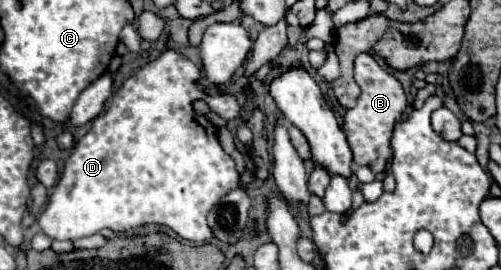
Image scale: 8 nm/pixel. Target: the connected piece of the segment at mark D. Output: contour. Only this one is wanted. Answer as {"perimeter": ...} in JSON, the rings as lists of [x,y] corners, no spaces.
{"perimeter":[[[166,48],[156,60],[140,68],[134,76],[112,96],[110,106],[92,120],[90,130],[74,144],[70,158],[64,164],[64,176],[60,176],[38,224],[44,234],[54,240],[76,240],[92,236],[102,228],[114,232],[126,232],[142,224],[164,224],[178,236],[190,242],[206,242],[212,238],[208,226],[208,210],[224,198],[224,194],[238,188],[240,174],[234,168],[234,160],[222,150],[216,126],[194,110],[194,102],[206,102],[218,116],[234,120],[240,116],[240,104],[234,94],[206,94],[200,86],[200,68],[174,48]]]}

